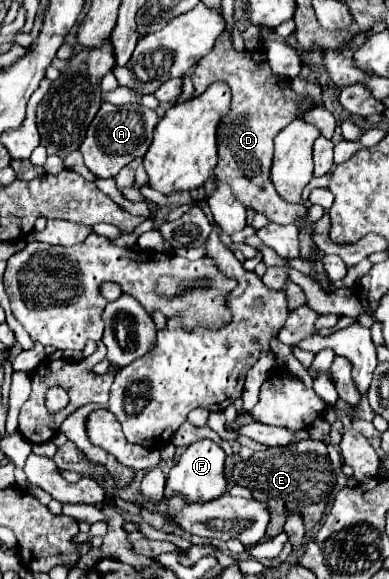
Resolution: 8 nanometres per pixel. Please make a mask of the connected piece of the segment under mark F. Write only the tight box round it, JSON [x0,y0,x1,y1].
[165,439,225,501]

